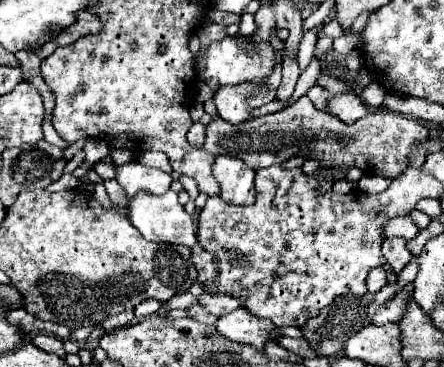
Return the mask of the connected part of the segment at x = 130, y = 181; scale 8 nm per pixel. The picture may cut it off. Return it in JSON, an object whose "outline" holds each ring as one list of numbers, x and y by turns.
{"outline":[[136,161,120,165,116,181,126,191,126,197,130,199,138,191,150,191,150,193,164,193,170,189,172,177,170,173,164,173,160,169,152,169,146,165,140,165]]}

